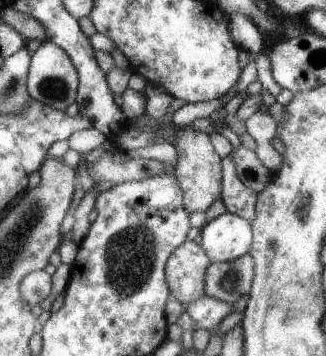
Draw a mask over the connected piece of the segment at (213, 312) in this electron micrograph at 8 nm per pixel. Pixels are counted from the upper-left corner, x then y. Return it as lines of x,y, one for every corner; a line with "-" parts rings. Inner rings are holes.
205,295
197,298
195,302
191,302
187,306
186,312
191,316
195,329
213,330
233,310
234,307
231,303

